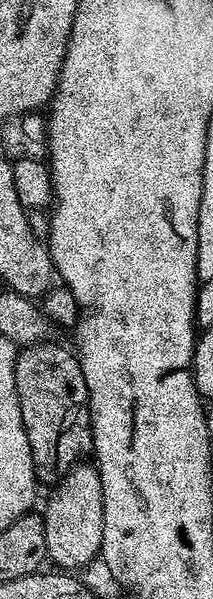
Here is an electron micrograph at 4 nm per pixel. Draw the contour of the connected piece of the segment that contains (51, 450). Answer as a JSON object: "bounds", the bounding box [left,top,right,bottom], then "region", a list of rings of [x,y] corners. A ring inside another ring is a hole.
{"bounds":[16,340,92,486],"region":[[[55,340],[41,341],[39,345],[21,348],[16,354],[16,390],[20,396],[22,423],[26,427],[26,439],[30,443],[32,462],[36,465],[36,480],[55,486],[74,465],[92,453],[92,413],[88,410],[88,388],[82,375],[79,356],[71,348],[55,345]]]}

